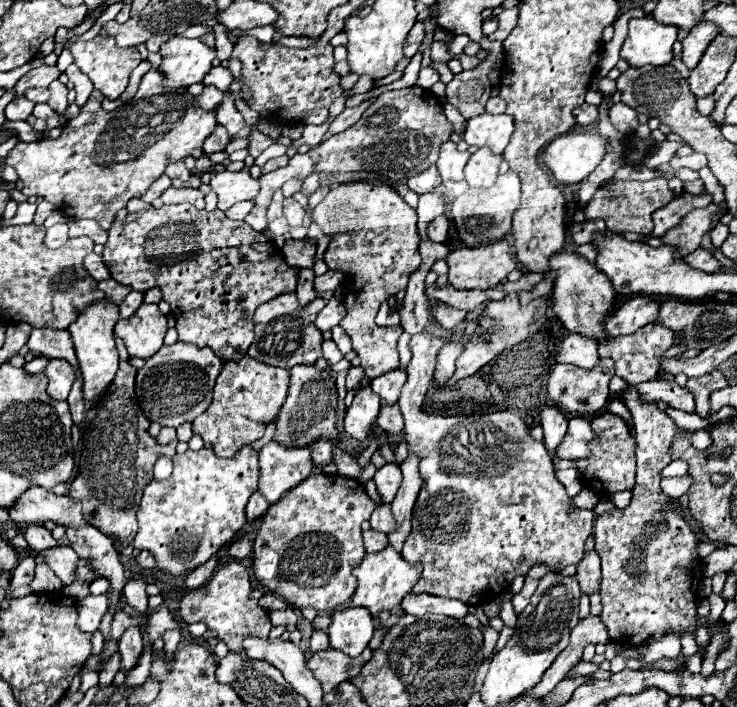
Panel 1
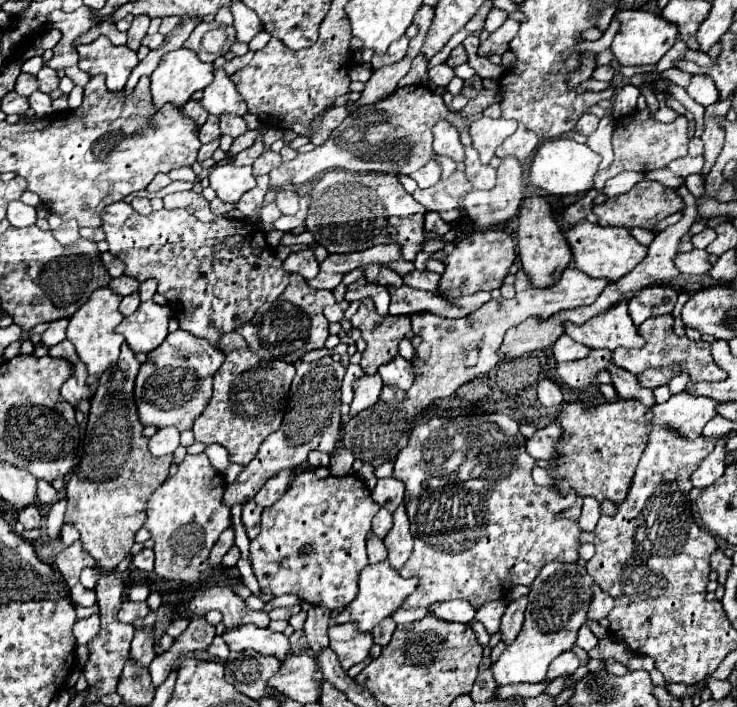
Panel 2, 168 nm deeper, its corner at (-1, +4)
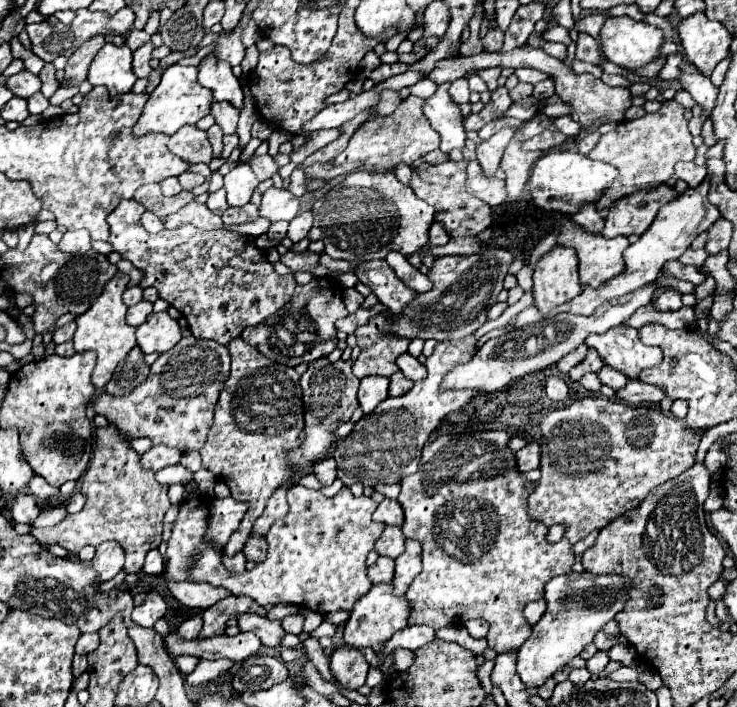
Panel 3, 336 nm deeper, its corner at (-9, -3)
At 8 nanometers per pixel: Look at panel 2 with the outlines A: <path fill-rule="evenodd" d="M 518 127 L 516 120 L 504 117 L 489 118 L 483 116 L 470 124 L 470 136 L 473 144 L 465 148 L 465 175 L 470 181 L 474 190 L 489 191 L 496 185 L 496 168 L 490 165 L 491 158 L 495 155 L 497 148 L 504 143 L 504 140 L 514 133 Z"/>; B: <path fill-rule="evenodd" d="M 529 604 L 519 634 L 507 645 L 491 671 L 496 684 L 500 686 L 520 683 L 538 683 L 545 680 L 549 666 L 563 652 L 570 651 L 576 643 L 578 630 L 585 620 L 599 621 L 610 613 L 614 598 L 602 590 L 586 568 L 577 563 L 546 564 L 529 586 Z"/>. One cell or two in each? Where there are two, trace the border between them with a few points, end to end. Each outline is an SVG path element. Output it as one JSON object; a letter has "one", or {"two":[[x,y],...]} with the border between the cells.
{"A":{"two":[[471,146],[477,151],[479,159],[483,163],[489,163]]},"B":{"two":[[592,582],[590,585],[591,596],[586,611],[587,618]]}}

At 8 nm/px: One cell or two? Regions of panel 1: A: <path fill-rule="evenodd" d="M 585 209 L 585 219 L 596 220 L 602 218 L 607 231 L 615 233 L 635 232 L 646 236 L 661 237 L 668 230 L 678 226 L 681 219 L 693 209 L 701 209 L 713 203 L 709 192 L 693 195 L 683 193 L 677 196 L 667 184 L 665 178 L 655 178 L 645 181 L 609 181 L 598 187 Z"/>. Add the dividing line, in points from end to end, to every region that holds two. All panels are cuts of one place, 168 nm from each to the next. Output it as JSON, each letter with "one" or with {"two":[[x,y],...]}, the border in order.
{"A":{"two":[[676,197],[659,207],[651,215],[653,222],[651,235]]}}

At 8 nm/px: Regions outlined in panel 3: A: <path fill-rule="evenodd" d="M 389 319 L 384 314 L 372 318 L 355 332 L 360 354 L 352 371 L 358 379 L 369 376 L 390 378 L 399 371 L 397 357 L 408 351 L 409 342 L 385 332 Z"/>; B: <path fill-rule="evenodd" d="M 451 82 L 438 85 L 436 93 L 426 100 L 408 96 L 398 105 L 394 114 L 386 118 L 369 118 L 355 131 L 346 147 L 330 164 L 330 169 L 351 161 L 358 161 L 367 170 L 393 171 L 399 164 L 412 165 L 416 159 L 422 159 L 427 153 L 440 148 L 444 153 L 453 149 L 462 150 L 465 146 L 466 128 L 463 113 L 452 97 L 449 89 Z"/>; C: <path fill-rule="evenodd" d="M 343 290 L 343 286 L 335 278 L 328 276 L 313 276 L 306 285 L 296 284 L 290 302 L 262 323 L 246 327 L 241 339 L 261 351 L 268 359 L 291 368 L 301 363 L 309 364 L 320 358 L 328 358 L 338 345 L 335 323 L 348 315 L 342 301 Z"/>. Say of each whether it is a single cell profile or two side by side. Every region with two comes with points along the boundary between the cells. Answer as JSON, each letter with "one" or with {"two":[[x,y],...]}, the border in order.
{"A":"one","B":{"two":[[425,100],[421,106],[421,112],[438,134],[439,147]]},"C":"one"}

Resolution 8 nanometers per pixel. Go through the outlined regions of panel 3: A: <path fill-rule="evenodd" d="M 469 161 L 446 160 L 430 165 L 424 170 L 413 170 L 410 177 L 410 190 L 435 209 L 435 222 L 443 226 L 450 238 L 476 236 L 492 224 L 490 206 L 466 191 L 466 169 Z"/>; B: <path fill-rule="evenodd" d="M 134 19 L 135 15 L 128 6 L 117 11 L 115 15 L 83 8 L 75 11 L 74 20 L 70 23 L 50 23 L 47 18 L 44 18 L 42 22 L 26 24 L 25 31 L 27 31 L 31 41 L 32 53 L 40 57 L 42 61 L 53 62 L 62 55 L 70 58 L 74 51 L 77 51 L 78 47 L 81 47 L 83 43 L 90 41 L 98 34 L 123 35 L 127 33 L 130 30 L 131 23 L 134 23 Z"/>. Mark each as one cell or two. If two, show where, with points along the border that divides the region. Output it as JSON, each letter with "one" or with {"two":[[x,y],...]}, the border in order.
{"A":"one","B":"one"}

